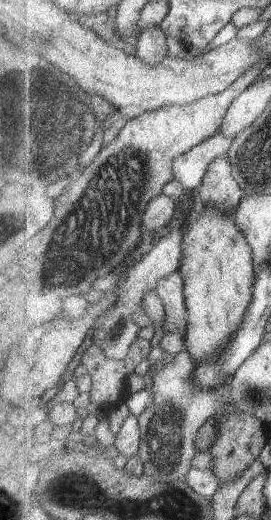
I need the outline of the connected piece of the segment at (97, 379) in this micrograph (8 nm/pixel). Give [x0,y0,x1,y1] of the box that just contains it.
[82,338,152,412]

